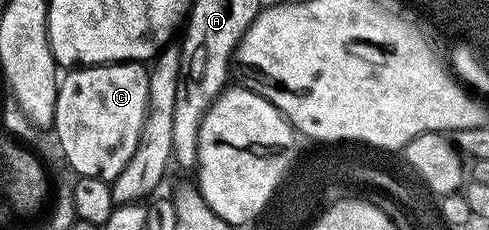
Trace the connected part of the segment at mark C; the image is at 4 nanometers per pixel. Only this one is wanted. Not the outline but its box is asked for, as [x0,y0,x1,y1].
[53,62,149,181]

